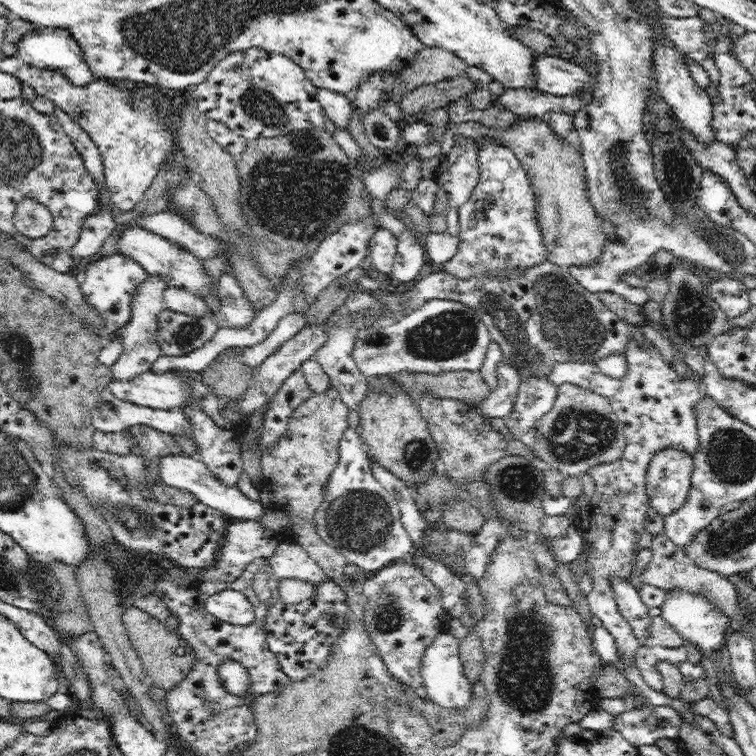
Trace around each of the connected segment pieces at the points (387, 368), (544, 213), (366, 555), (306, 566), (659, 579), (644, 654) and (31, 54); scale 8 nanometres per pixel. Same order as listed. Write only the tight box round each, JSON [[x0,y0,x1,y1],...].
[[352,298,492,376],[446,116,606,268],[313,426,413,574],[268,542,328,599],[639,531,745,622],[634,642,688,692],[15,26,95,86]]

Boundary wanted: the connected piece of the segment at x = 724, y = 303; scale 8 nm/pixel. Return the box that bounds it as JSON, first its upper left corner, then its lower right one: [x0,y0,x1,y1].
[709,277,752,319]

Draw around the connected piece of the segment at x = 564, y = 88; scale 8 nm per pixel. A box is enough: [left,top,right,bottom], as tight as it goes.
[534,54,596,96]

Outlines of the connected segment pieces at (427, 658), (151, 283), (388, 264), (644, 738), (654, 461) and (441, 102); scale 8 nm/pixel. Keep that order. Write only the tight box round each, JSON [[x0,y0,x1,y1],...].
[[420,631,473,710],[112,274,167,381],[367,226,397,278],[613,705,681,748],[645,447,693,517],[400,74,476,116]]

